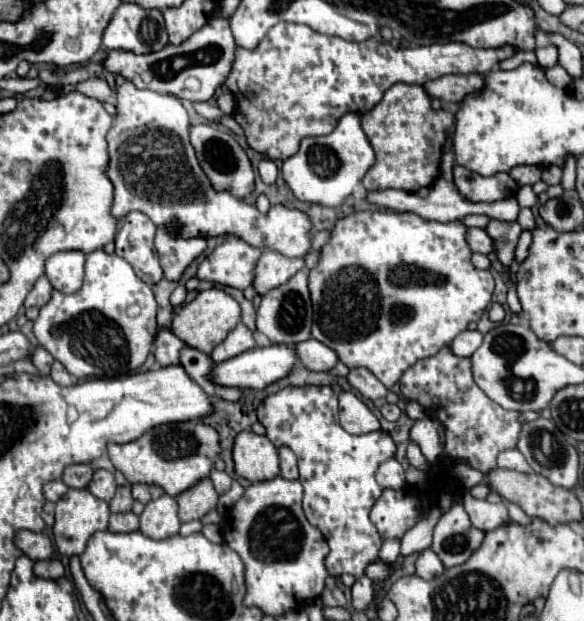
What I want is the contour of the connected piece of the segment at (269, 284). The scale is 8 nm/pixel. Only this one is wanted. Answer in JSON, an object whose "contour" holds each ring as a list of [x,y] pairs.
{"contour":[[[263,250],[261,260],[255,268],[255,290],[263,296],[269,290],[285,284],[305,266],[305,258],[287,258],[275,250]]]}

